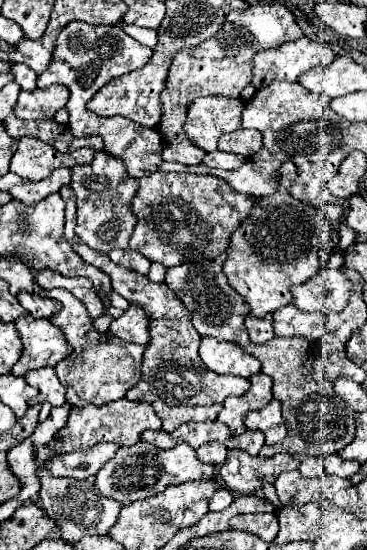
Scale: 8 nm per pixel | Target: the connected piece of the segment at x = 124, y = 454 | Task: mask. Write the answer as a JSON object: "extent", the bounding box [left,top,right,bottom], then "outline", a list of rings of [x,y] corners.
{"extent":[95,442,215,506],"outline":[[[137,442],[127,448],[119,448],[115,458],[109,460],[95,476],[95,488],[123,506],[129,506],[137,500],[155,496],[163,492],[171,484],[181,484],[181,482],[193,482],[193,480],[211,480],[215,472],[213,464],[203,464],[199,462],[195,450],[189,444],[177,444],[175,448],[161,450],[155,448],[149,442]]]}

